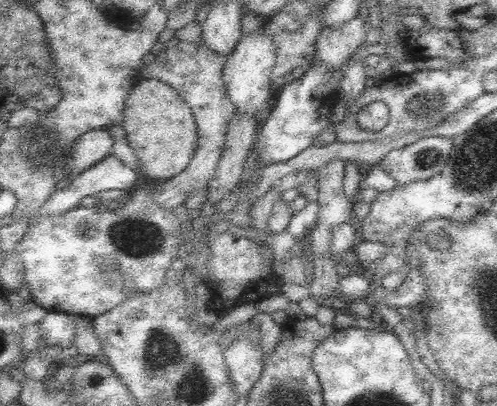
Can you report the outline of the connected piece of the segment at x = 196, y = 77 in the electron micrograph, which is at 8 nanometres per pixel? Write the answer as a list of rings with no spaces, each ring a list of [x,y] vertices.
[[[203,40],[189,43],[180,41],[176,46],[164,48],[147,60],[140,74],[143,78],[157,79],[173,87],[191,107],[197,125],[197,148],[189,164],[177,176],[166,179],[152,192],[152,199],[157,206],[172,210],[182,206],[197,189],[207,189],[209,181],[214,178],[215,171],[222,155],[227,136],[228,124],[236,112],[235,106],[227,96],[223,80],[223,65],[226,56],[213,52]]]

